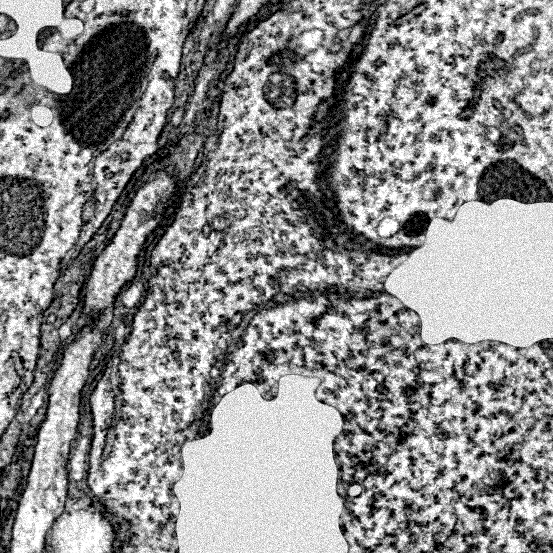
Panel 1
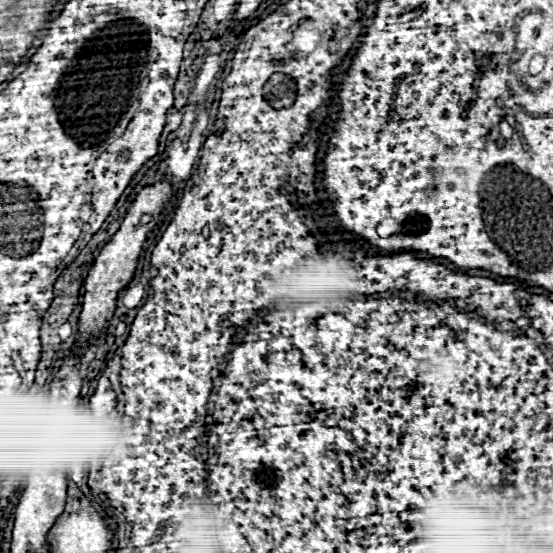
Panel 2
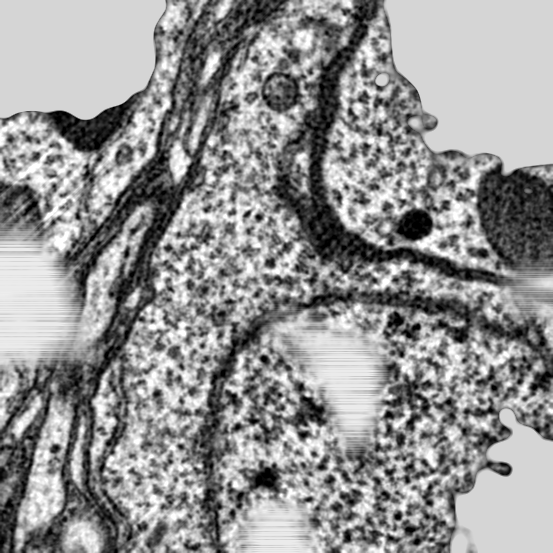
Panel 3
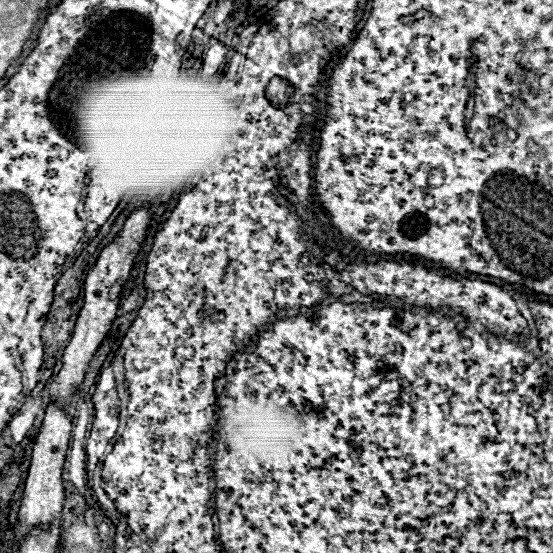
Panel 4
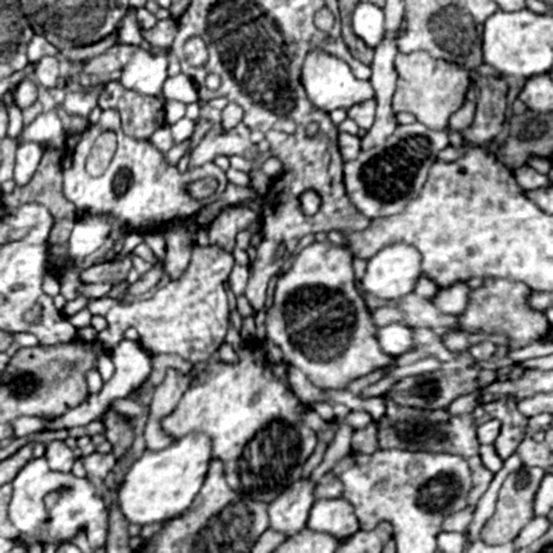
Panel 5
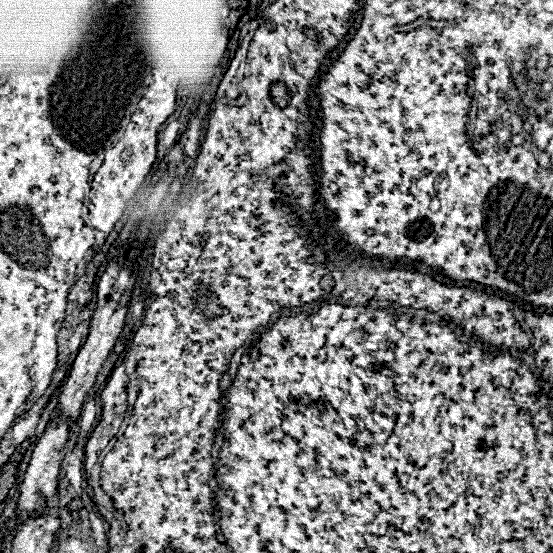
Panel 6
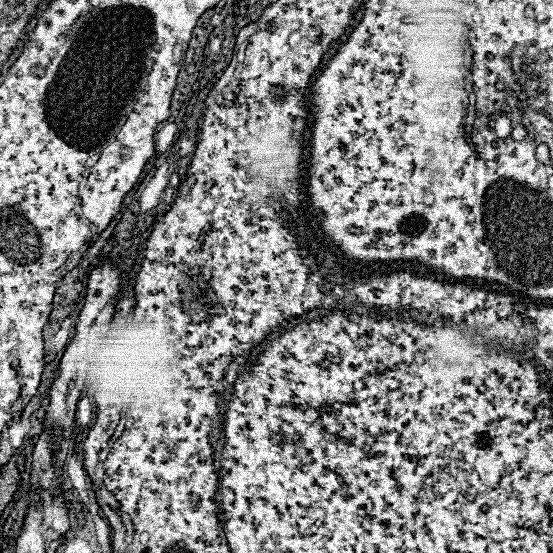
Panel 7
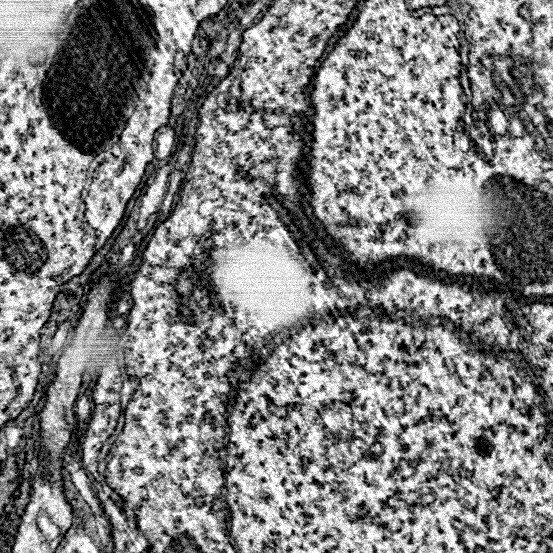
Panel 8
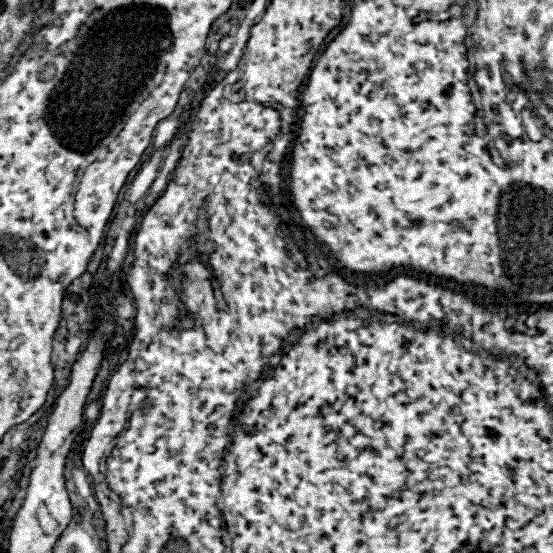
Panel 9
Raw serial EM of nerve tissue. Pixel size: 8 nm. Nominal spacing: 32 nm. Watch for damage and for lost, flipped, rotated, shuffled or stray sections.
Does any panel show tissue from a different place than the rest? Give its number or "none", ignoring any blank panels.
5

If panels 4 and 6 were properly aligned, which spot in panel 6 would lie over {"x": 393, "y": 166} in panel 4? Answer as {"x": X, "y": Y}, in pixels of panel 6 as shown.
{"x": 400, "y": 171}

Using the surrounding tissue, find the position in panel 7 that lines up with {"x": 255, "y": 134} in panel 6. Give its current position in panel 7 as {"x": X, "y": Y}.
{"x": 253, "y": 131}

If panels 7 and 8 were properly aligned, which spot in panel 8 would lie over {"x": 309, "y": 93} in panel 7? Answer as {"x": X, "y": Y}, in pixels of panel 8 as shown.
{"x": 313, "y": 87}

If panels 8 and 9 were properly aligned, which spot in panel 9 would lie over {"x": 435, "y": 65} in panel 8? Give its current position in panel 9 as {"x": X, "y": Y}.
{"x": 438, "y": 69}

